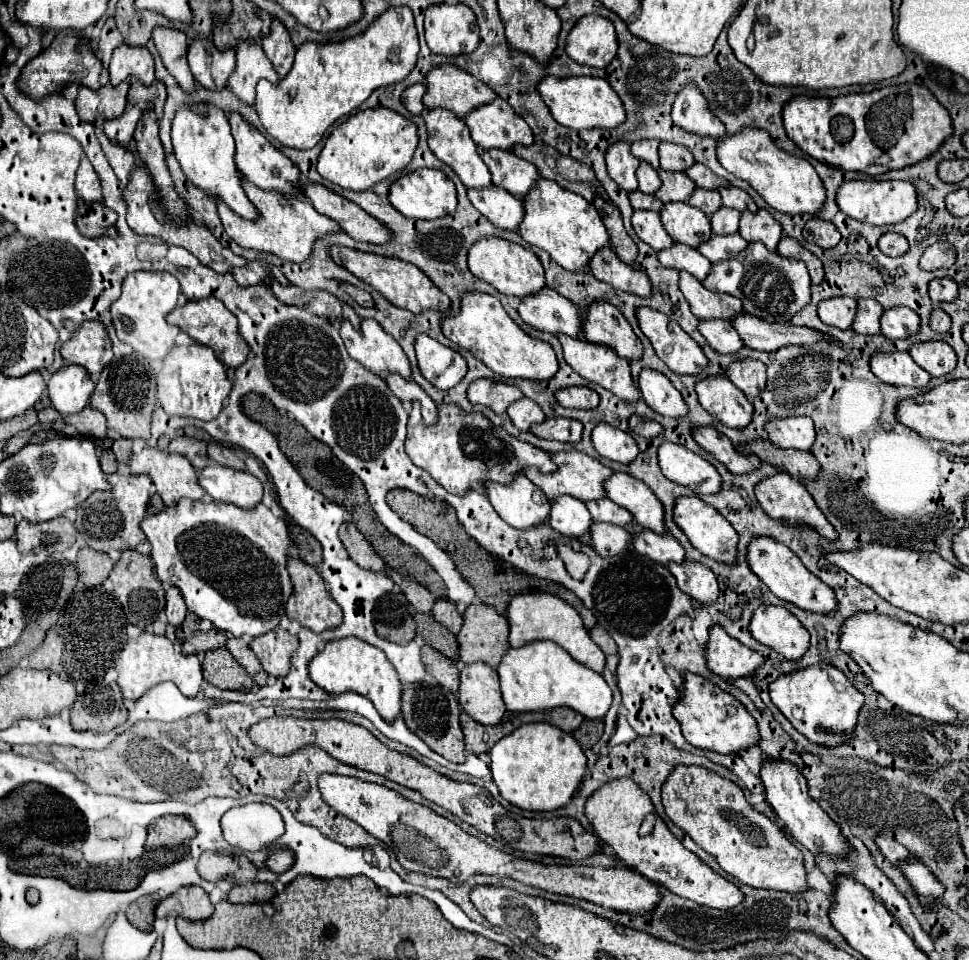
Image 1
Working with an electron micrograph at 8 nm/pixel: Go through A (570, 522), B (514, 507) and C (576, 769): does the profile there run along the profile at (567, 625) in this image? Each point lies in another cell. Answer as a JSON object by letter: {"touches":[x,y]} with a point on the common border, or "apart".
{"A":"apart","B":"apart","C":"apart"}

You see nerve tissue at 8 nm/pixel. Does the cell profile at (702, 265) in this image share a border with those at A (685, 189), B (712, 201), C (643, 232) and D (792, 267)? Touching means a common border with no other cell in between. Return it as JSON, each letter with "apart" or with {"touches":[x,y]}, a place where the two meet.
{"A":"apart","B":"apart","C":{"touches":[667,248]},"D":{"touches":[709,274]}}

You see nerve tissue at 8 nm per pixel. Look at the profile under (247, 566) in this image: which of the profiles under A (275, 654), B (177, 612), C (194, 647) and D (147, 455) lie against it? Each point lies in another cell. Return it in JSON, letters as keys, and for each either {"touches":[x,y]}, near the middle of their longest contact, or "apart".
{"A":{"touches":[266,631]},"B":{"touches":[181,595]},"C":{"touches":[221,630]},"D":{"touches":[183,498]}}

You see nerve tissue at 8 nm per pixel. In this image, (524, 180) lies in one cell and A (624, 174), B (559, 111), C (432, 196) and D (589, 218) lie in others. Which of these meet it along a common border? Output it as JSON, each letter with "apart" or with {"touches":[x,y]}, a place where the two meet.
{"A":"apart","B":"apart","C":"apart","D":{"touches":[531,189]}}

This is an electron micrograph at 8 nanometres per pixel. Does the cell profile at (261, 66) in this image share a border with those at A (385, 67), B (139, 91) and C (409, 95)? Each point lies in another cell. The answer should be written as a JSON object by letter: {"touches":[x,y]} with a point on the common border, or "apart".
{"A":{"touches":[257,84]},"B":"apart","C":"apart"}

